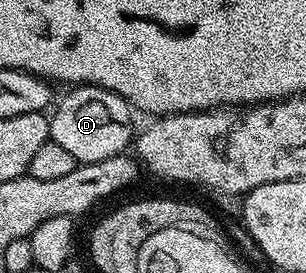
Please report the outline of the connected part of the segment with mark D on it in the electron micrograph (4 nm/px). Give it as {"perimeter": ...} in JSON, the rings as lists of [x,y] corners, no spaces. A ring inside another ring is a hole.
{"perimeter":[[[82,84],[66,92],[69,93],[62,98],[61,105],[52,109],[49,122],[50,137],[63,146],[63,150],[69,151],[78,162],[90,164],[122,155],[128,144],[130,147],[135,136],[135,112],[123,97],[106,88],[97,88],[94,84]]]}

